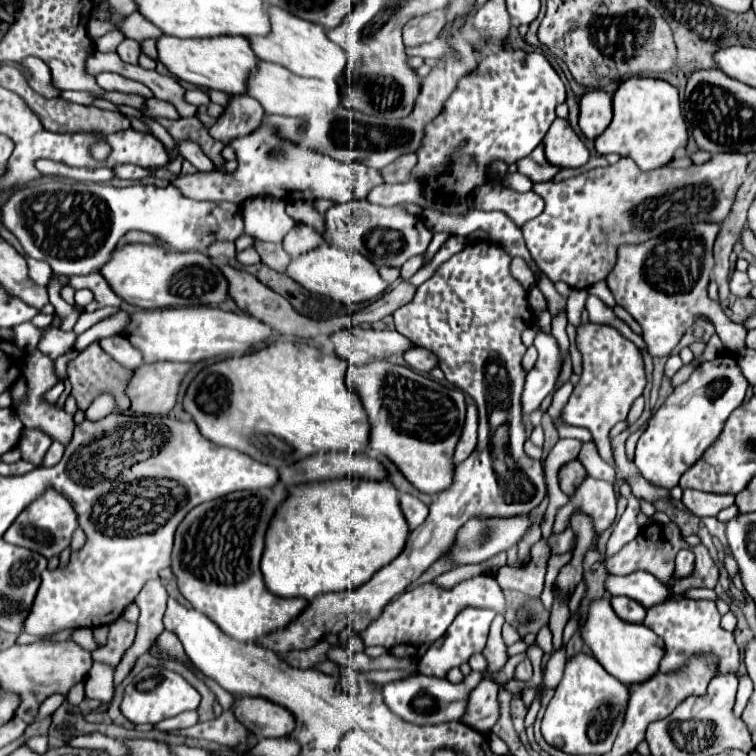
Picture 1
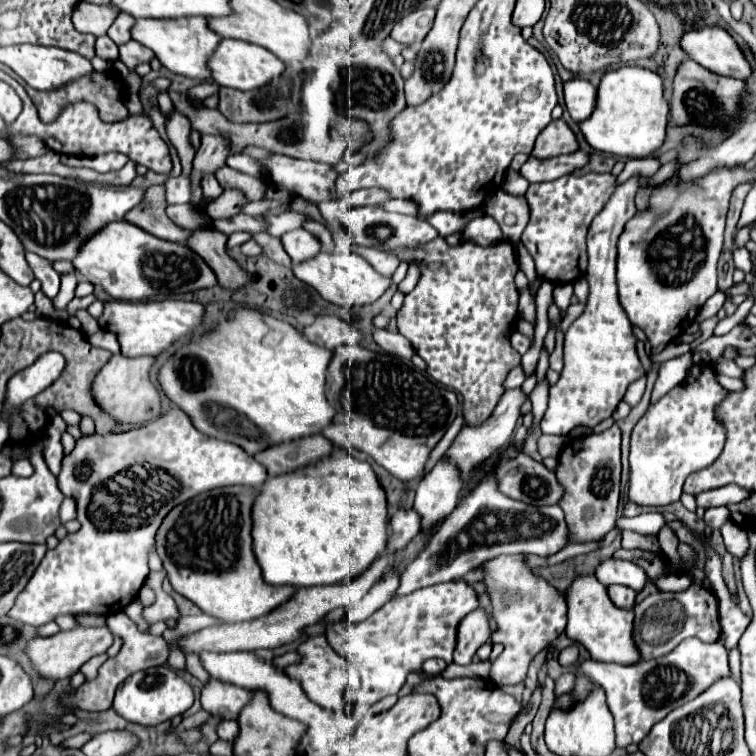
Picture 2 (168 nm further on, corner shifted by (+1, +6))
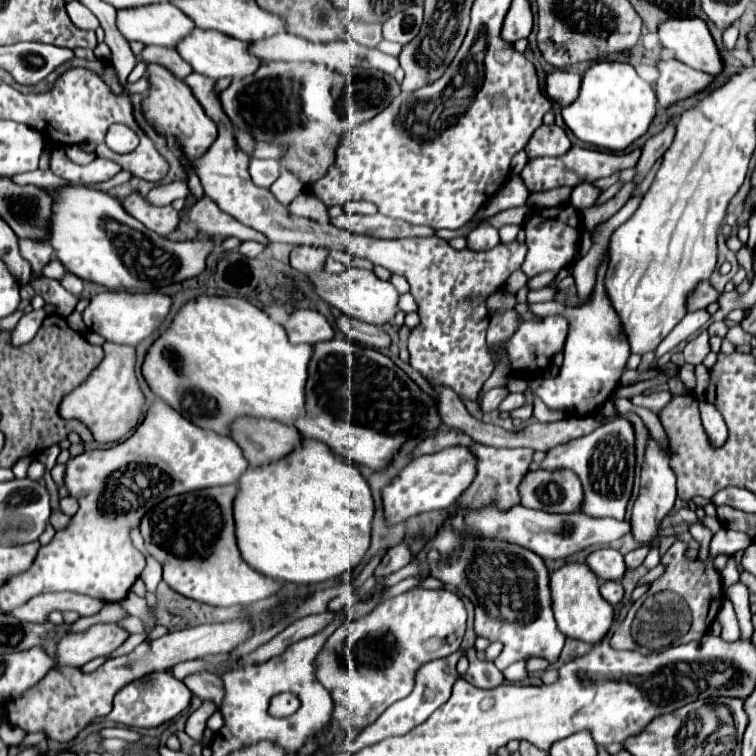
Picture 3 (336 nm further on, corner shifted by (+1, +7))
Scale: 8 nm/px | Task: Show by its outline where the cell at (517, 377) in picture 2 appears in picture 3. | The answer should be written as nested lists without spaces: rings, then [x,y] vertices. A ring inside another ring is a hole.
[[[495,387],[495,389],[487,391],[485,397],[483,397],[483,401],[479,403],[481,409],[483,409],[483,413],[487,413],[487,411],[495,411],[507,395],[509,395],[509,389],[507,389],[507,387]]]

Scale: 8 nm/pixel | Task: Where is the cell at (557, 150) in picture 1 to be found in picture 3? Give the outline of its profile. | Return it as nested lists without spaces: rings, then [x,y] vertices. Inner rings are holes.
[[[541,125],[525,147],[529,157],[559,157],[569,149],[571,141],[559,125]]]

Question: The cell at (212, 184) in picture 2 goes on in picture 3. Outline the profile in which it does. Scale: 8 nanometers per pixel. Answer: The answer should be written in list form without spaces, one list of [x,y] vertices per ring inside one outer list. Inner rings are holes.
[[[203,195],[203,199],[199,199],[187,213],[181,215],[179,229],[167,237],[173,241],[191,241],[201,233],[207,233],[211,237],[215,235],[217,239],[237,237],[241,241],[251,239],[251,241],[267,243],[267,239],[259,231],[239,223],[237,219],[231,219],[231,215],[223,213],[217,207],[217,203],[213,203],[213,199],[207,195]]]

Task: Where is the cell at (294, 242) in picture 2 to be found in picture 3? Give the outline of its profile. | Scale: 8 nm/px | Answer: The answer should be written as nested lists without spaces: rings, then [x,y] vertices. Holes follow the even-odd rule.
[[[295,245],[291,251],[291,267],[301,273],[321,271],[323,263],[327,259],[329,251],[319,247],[307,247],[307,245]]]

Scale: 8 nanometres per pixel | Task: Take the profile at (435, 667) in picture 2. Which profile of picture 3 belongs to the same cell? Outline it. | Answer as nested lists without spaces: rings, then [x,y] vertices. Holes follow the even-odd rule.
[[[469,647],[469,649],[465,649],[465,651],[459,649],[457,653],[453,653],[453,655],[445,657],[445,659],[435,659],[435,661],[425,663],[425,665],[415,673],[415,685],[411,691],[411,695],[405,697],[405,699],[401,699],[401,701],[397,701],[397,703],[393,703],[389,709],[385,709],[385,713],[383,713],[375,723],[367,725],[365,731],[361,731],[361,735],[359,735],[357,739],[345,741],[345,743],[343,743],[343,749],[345,749],[347,753],[357,753],[359,749],[363,749],[363,747],[367,747],[367,745],[375,745],[377,741],[383,741],[383,739],[393,737],[393,735],[405,735],[405,733],[409,733],[413,727],[421,725],[437,707],[441,707],[441,705],[451,697],[451,687],[453,687],[453,683],[455,683],[455,679],[457,679],[457,671],[455,671],[457,661],[459,661],[461,657],[477,659],[475,653],[477,653],[475,647]]]

